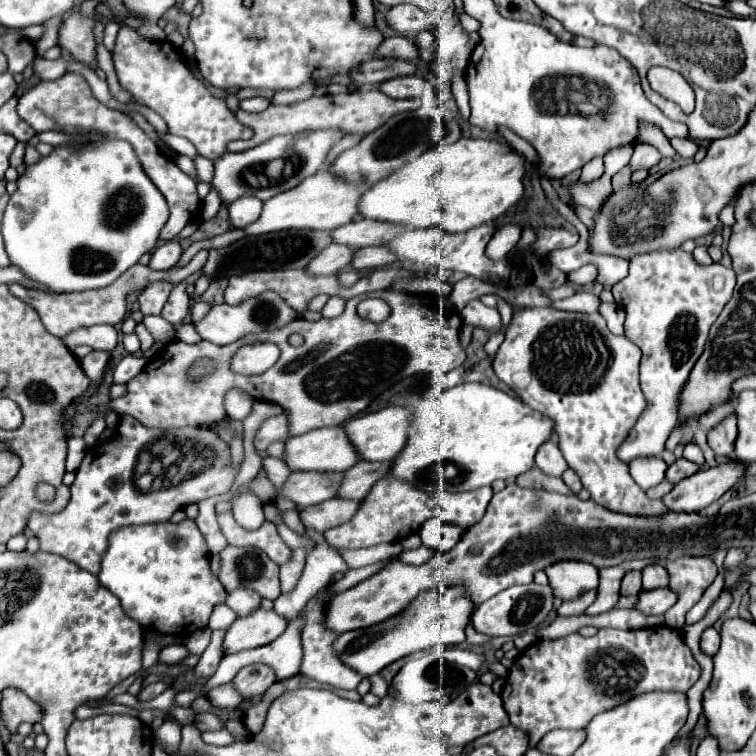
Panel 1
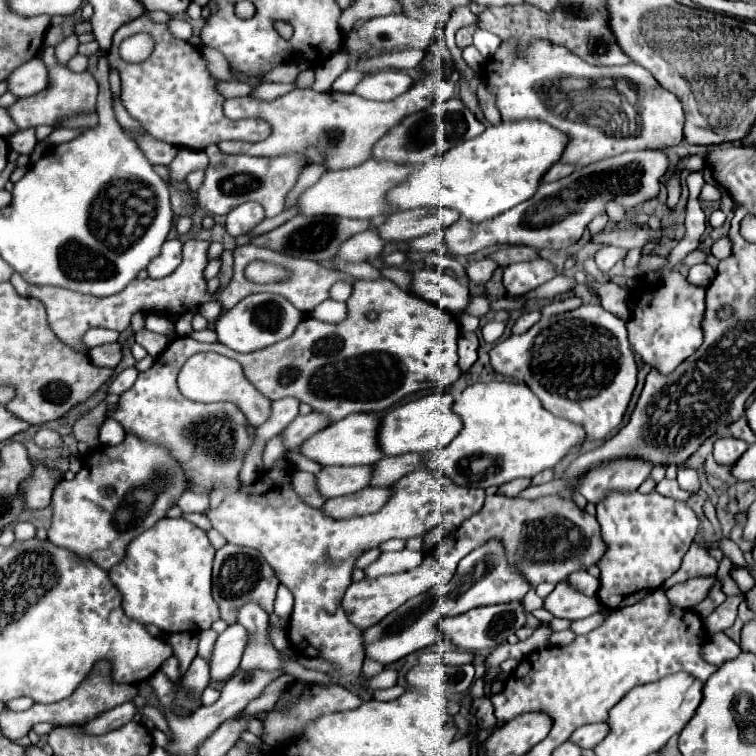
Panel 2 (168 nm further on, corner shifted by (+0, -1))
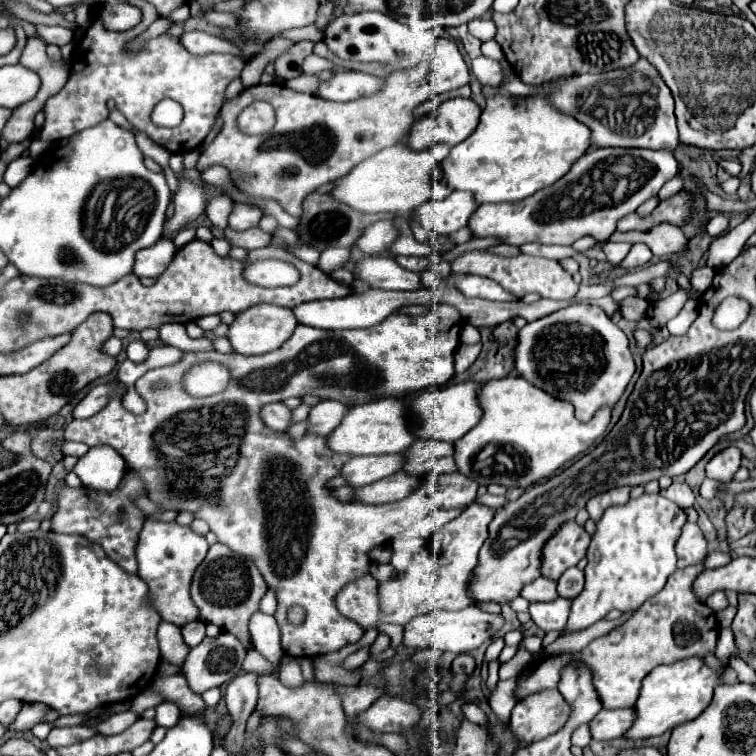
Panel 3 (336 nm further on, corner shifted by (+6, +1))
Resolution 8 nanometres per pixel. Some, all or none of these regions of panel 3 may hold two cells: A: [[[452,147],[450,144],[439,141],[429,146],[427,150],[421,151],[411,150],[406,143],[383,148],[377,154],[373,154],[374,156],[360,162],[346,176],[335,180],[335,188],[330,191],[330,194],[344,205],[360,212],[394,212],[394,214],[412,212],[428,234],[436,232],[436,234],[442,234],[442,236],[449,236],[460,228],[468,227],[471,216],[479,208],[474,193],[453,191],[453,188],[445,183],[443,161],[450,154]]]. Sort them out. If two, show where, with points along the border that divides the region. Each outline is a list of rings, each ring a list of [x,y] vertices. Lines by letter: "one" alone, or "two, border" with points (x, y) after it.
A: two, border (452, 190), (443, 199), (427, 199), (414, 213)

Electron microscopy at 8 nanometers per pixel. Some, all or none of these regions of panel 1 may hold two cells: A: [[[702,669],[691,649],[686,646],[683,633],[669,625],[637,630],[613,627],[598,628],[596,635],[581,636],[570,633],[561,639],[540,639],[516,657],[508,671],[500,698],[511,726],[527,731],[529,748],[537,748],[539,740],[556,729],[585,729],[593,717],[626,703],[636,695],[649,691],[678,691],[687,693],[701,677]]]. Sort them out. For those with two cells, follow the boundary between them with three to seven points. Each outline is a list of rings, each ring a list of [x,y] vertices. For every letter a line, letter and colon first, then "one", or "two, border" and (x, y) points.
A: one

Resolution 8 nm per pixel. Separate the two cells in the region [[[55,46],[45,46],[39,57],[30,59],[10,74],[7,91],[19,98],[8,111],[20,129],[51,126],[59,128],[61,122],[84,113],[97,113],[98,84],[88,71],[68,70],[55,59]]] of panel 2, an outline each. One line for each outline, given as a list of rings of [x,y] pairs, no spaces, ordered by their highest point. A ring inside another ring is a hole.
[[[45,46],[41,49],[40,57],[44,59],[49,68],[49,84],[45,90],[33,96],[19,98],[16,103],[9,106],[8,111],[14,123],[20,129],[37,128],[37,126],[51,126],[59,128],[61,122],[76,115],[84,113],[97,113],[98,84],[88,71],[68,70],[55,59],[55,46]]]
[[[39,56],[19,66],[17,71],[10,74],[6,80],[7,91],[16,95],[17,98],[33,96],[48,86],[49,68],[46,67],[44,59]]]

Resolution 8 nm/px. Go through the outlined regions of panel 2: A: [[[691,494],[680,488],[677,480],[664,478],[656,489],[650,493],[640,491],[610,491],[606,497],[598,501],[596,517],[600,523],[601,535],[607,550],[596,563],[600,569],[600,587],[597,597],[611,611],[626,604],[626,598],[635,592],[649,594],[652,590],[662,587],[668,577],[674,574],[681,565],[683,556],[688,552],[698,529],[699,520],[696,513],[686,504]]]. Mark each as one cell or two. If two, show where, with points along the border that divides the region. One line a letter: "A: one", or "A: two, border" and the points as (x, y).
A: two, border (655, 489), (663, 495), (674, 497), (685, 503)

